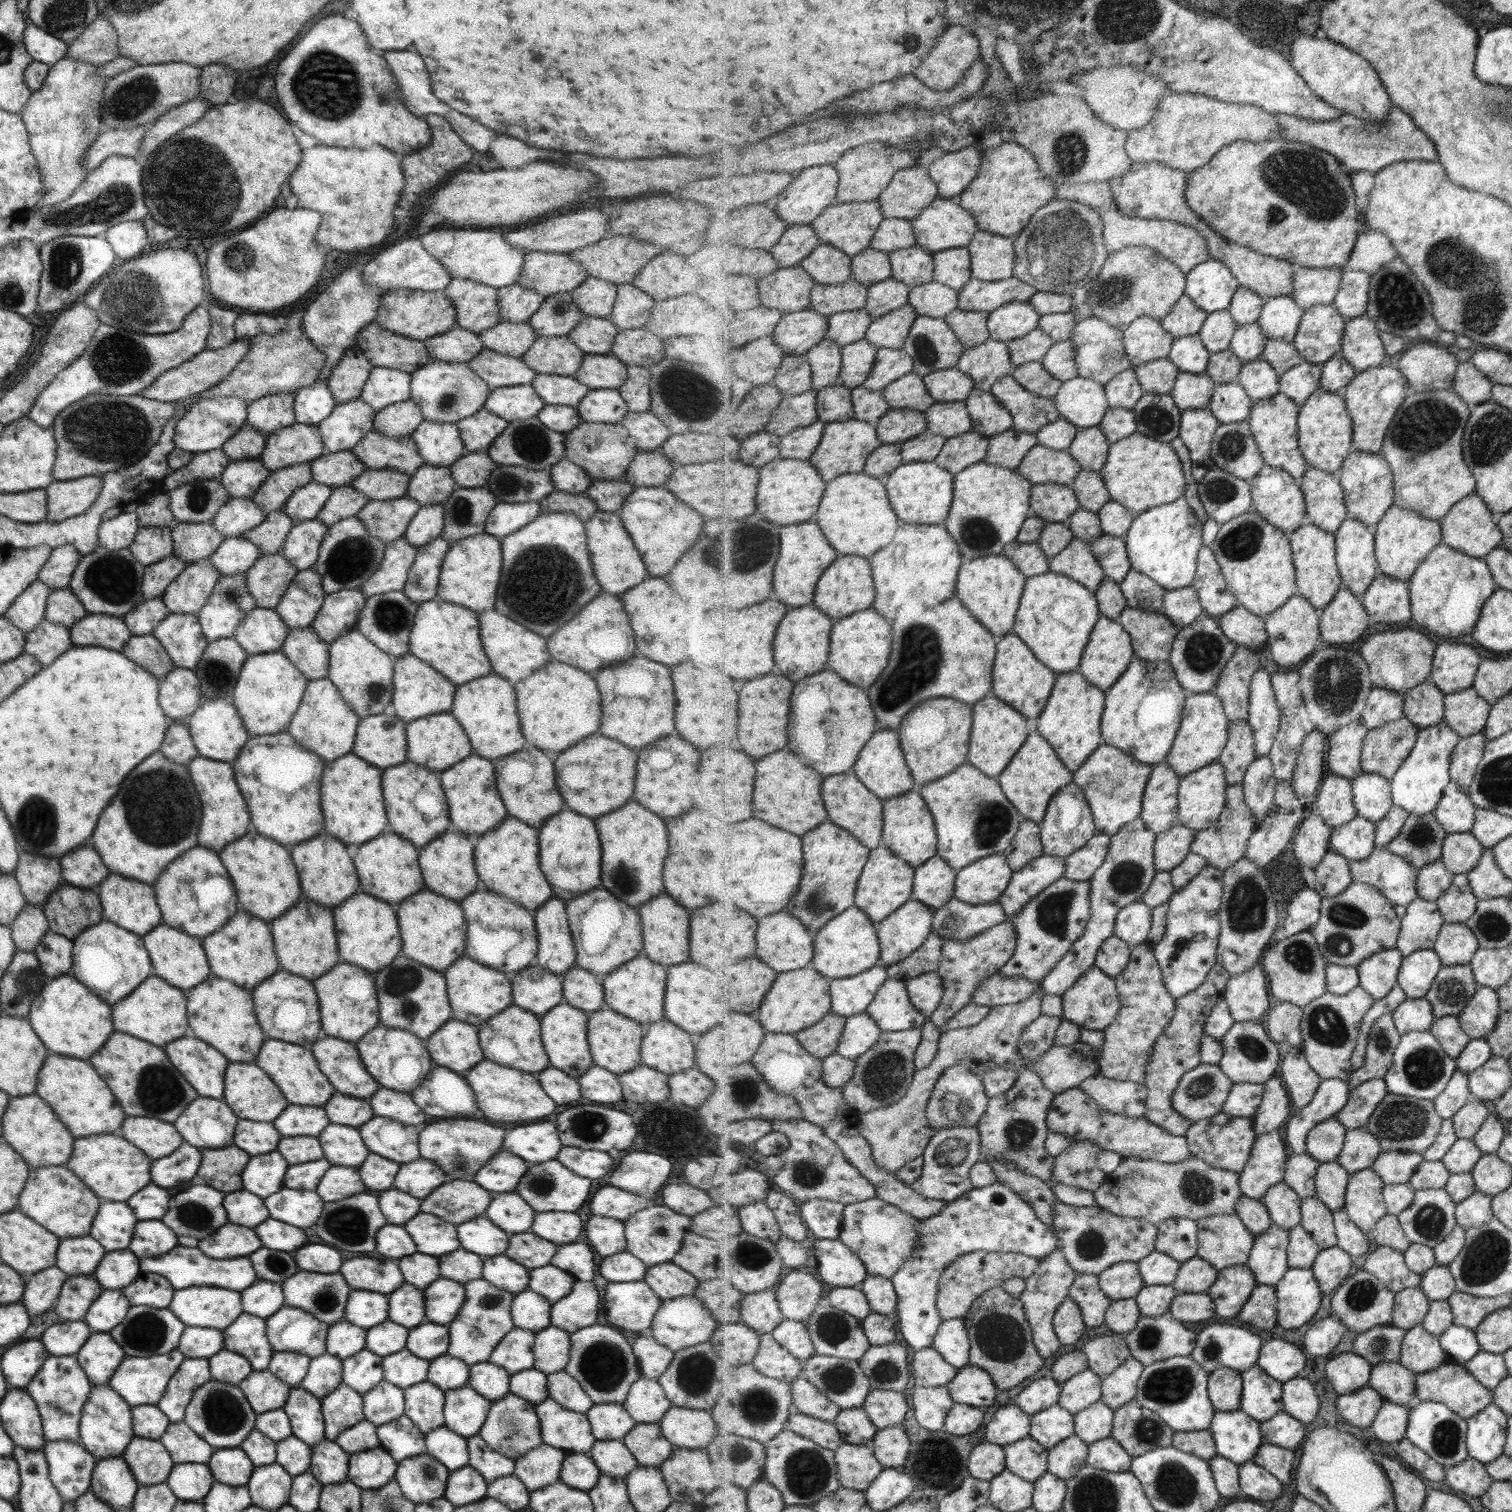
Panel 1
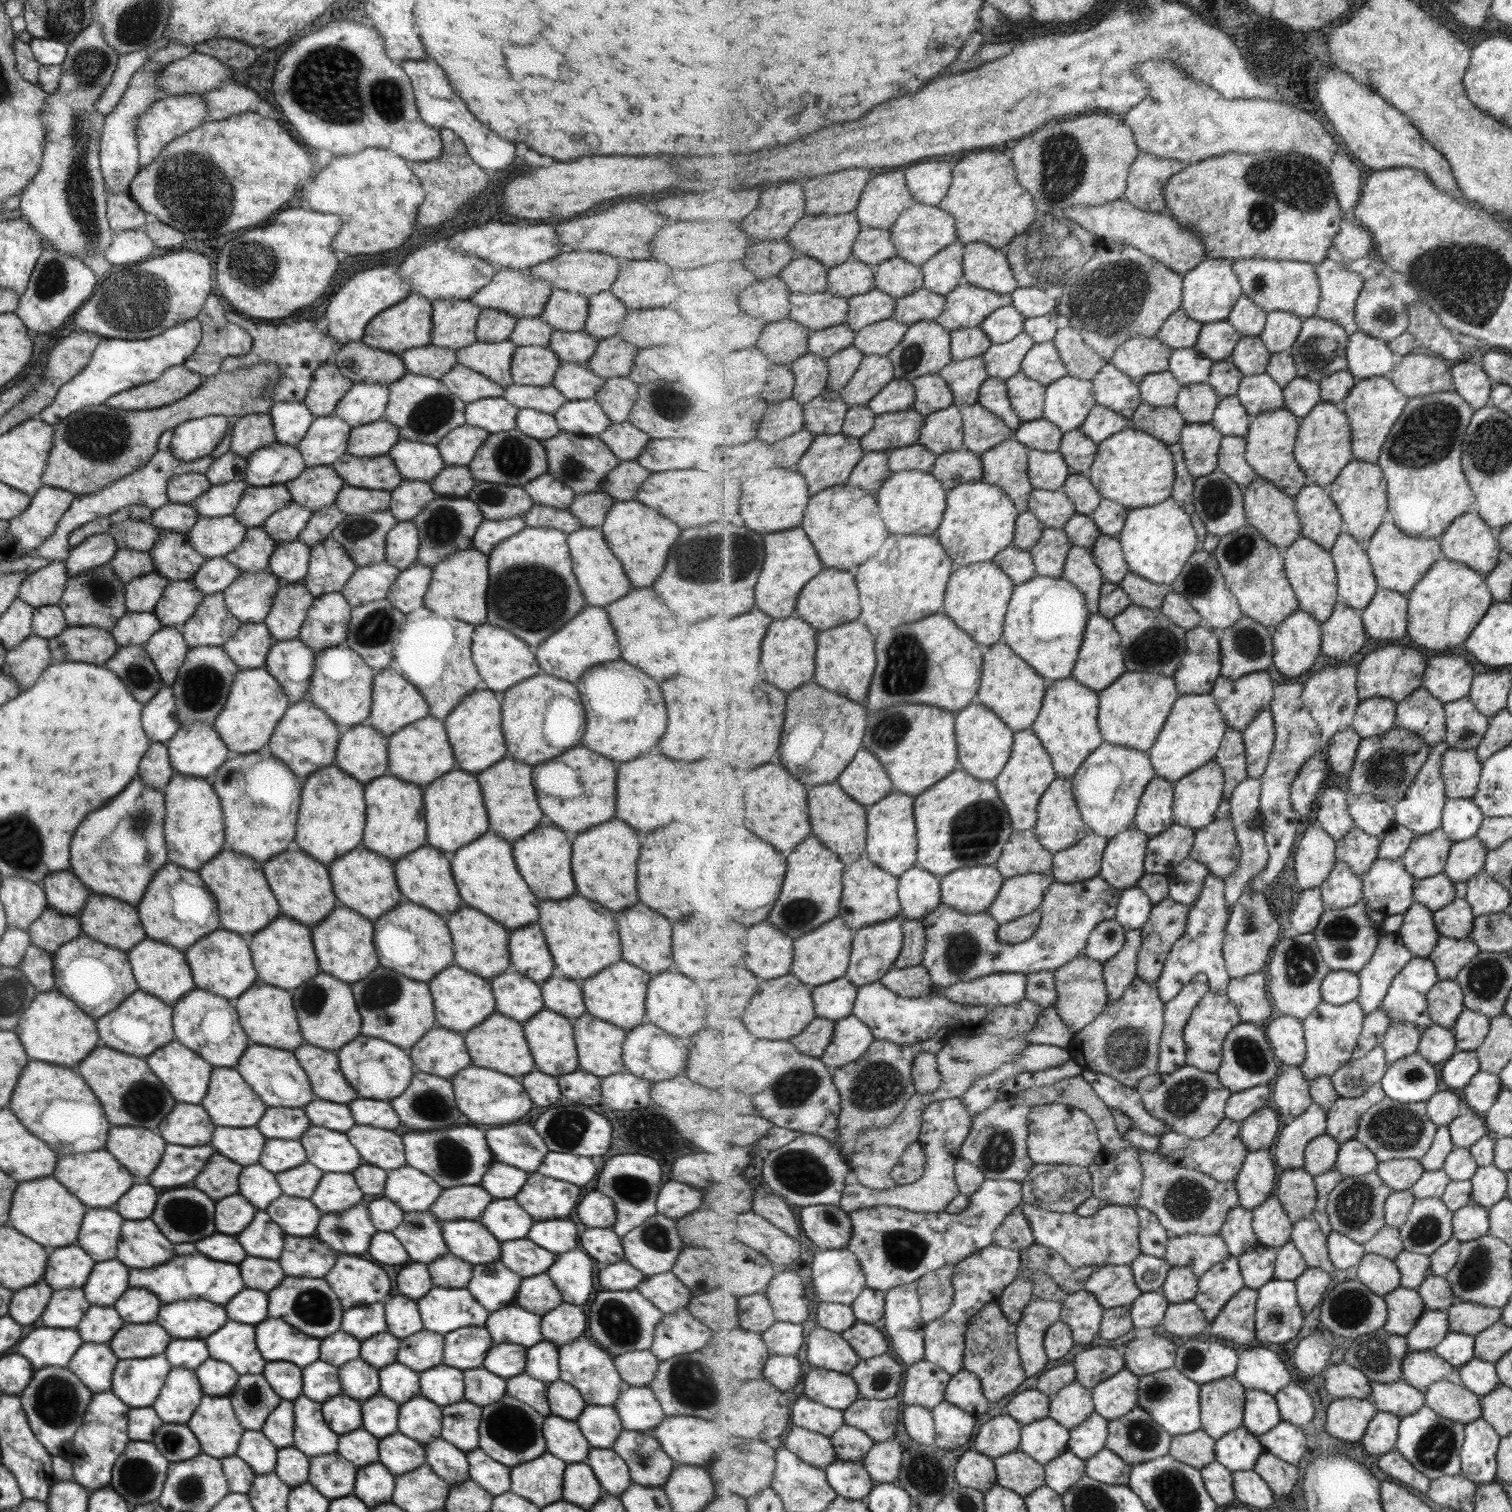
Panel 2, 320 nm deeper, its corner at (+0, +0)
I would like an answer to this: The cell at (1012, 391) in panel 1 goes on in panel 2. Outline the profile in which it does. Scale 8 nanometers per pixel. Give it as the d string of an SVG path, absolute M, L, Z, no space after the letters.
M990 377L980 388L978 402L987 410L998 414L1015 432L1023 424L1011 404L1008 386L1004 379Z

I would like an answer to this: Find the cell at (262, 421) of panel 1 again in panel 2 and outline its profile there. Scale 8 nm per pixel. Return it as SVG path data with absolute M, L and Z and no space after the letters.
M268 414L239 417L231 432L229 452L246 459L254 450L276 442Z

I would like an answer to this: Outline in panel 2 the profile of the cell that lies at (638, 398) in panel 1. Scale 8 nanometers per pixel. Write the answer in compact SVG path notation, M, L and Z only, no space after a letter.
M626 377L605 379L593 399L611 423L619 424L627 421L631 407L636 404L636 388Z

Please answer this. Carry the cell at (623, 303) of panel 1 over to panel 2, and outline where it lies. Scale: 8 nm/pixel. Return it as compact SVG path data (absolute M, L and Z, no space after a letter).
M610 290L588 297L584 332L595 340L603 340L617 334L619 323L627 314L622 302Z

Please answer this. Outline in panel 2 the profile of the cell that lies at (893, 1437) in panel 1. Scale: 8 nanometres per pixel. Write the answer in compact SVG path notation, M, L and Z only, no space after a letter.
M897 1440L875 1443L874 1448L862 1460L876 1483L895 1482L901 1474L901 1462L903 1462L903 1446Z

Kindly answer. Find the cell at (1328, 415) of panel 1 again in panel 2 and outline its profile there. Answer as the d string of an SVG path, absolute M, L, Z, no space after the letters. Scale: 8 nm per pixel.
M1322 401L1306 416L1301 418L1298 441L1294 453L1299 466L1306 471L1312 483L1328 488L1337 480L1342 470L1355 460L1352 447L1352 426L1341 405Z

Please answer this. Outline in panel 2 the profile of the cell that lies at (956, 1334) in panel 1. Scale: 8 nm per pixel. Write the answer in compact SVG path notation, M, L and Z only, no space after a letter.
M993 1244L959 1261L952 1278L955 1289L954 1305L941 1318L931 1321L926 1326L925 1359L938 1364L953 1376L963 1369L966 1330L970 1320L985 1304L999 1302L1004 1290L1018 1277L1020 1266L1020 1251Z

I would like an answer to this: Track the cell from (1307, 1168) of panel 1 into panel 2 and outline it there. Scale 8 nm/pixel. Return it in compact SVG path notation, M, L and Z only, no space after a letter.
M1303 1168L1285 1170L1280 1175L1277 1197L1284 1209L1297 1222L1302 1218L1314 1218L1318 1206L1315 1176Z

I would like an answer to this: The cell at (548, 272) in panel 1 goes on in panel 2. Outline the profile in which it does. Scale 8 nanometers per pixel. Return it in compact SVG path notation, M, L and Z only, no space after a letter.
M501 268L496 271L496 273L492 276L492 279L483 286L483 288L476 290L475 294L472 294L468 300L481 309L489 308L491 310L498 310L499 312L504 312L509 316L515 316L517 319L523 317L529 318L540 316L544 304L548 299L549 293L552 290L553 288L548 282L539 280L538 278L533 278L528 274L527 270L518 270L516 272L511 268Z

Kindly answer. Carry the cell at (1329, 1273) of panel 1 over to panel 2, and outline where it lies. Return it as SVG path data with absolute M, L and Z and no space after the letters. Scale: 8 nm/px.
M1309 1267L1296 1280L1299 1304L1305 1314L1309 1314L1319 1306L1319 1302L1322 1302L1329 1292L1327 1291L1329 1284L1331 1284L1331 1275L1320 1268Z

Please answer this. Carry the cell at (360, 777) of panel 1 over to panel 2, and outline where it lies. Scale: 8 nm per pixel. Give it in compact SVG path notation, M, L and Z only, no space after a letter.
M331 764L311 773L302 782L299 798L292 844L296 850L327 866L360 844L366 805L363 784Z

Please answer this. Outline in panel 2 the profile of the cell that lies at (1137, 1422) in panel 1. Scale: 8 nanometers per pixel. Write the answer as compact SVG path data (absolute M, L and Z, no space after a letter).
M1136 1407L1121 1418L1110 1420L1110 1433L1106 1448L1115 1451L1132 1466L1170 1454L1172 1434L1167 1432L1144 1408Z

